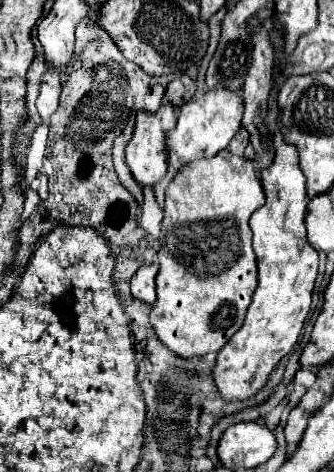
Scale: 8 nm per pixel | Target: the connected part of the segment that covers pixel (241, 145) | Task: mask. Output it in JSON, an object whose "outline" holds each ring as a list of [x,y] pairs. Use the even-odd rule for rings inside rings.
{"outline":[[[240,127],[240,131],[234,135],[234,139],[232,139],[232,143],[230,143],[230,147],[228,147],[228,149],[230,149],[234,155],[242,157],[242,155],[244,155],[246,145],[248,145],[248,143],[244,143],[244,127]]]}

